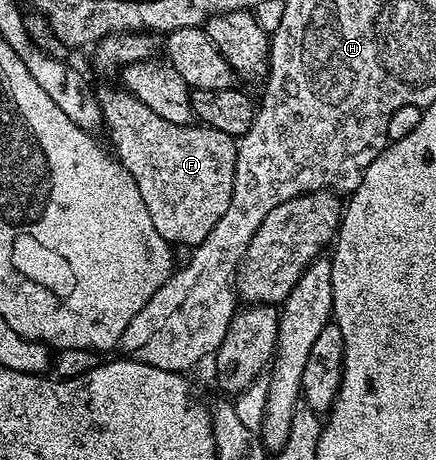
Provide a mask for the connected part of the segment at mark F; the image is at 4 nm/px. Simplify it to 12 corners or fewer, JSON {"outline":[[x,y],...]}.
{"outline":[[98,86],[154,229],[199,245],[229,207],[236,140]]}

